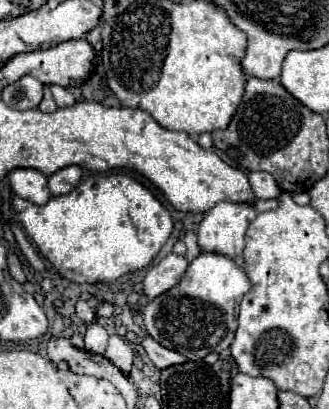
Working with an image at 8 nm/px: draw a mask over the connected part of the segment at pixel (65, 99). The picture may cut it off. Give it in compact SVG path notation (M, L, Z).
M51 84L49 88L51 88L53 98L55 98L55 102L57 102L59 108L63 108L63 106L73 106L73 104L75 104L75 98L73 98L73 94L71 94L67 88L55 86L55 84Z

